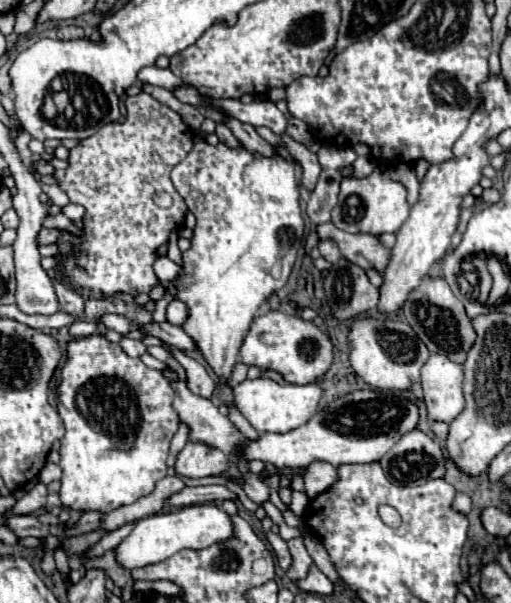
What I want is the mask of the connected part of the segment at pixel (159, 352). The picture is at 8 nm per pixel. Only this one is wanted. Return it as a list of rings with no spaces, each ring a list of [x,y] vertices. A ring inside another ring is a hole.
[[[147,347],[147,353],[149,355],[153,355],[155,359],[159,359],[159,361],[163,361],[163,363],[167,363],[167,365],[171,365],[171,367],[175,367],[177,371],[179,371],[179,377],[181,379],[185,379],[185,373],[183,373],[183,369],[179,367],[179,363],[167,353],[167,349],[165,347]]]

